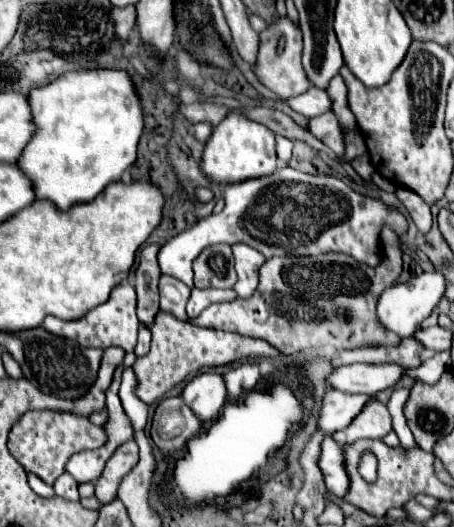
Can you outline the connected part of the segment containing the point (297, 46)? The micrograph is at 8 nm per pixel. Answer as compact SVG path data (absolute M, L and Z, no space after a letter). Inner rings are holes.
M280 18L270 30L260 34L260 50L258 50L256 62L252 64L252 72L258 78L258 82L262 86L270 88L280 100L288 100L288 98L304 94L310 86L310 80L306 78L306 72L302 68L300 56L302 56L302 32L300 32L300 28L296 24L292 24L288 18ZM278 36L286 38L286 46L284 46L282 54L276 52Z

